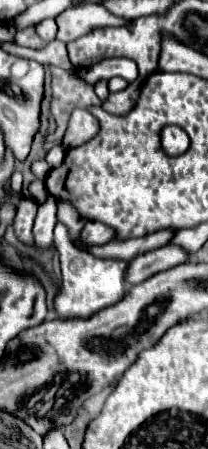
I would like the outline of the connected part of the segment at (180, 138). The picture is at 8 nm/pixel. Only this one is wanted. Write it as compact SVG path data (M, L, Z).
M166 127L162 131L162 145L164 145L164 151L168 155L182 155L188 149L190 141L188 141L188 135L182 129Z

